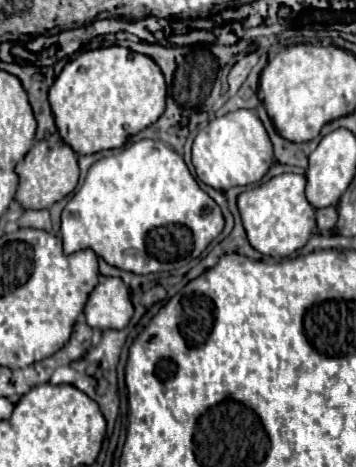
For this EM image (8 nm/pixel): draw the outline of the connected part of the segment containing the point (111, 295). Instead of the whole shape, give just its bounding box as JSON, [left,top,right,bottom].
[84,278,134,328]

